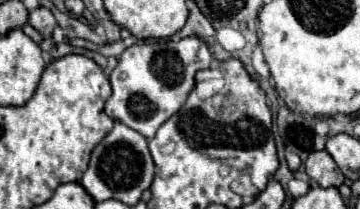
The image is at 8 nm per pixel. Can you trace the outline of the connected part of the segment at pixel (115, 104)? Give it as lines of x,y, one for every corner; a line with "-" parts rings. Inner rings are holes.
186,37
176,43
170,39
160,39
132,45
118,57
118,65
110,75
112,95
108,97
104,111
114,121
120,121
142,133
146,139
152,139
158,127
188,99
188,93
194,87
196,71
208,69
210,65
212,53
198,37

